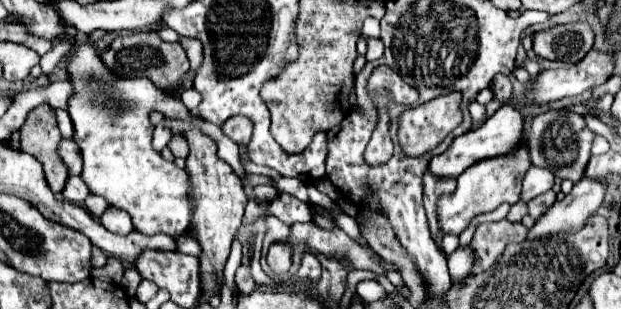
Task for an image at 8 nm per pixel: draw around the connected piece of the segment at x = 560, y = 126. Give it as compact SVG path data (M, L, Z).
M549 109L541 115L533 115L529 129L531 163L537 167L551 169L559 179L569 179L577 183L585 177L583 173L589 163L589 149L593 139L595 133L587 127L585 119L569 109Z

